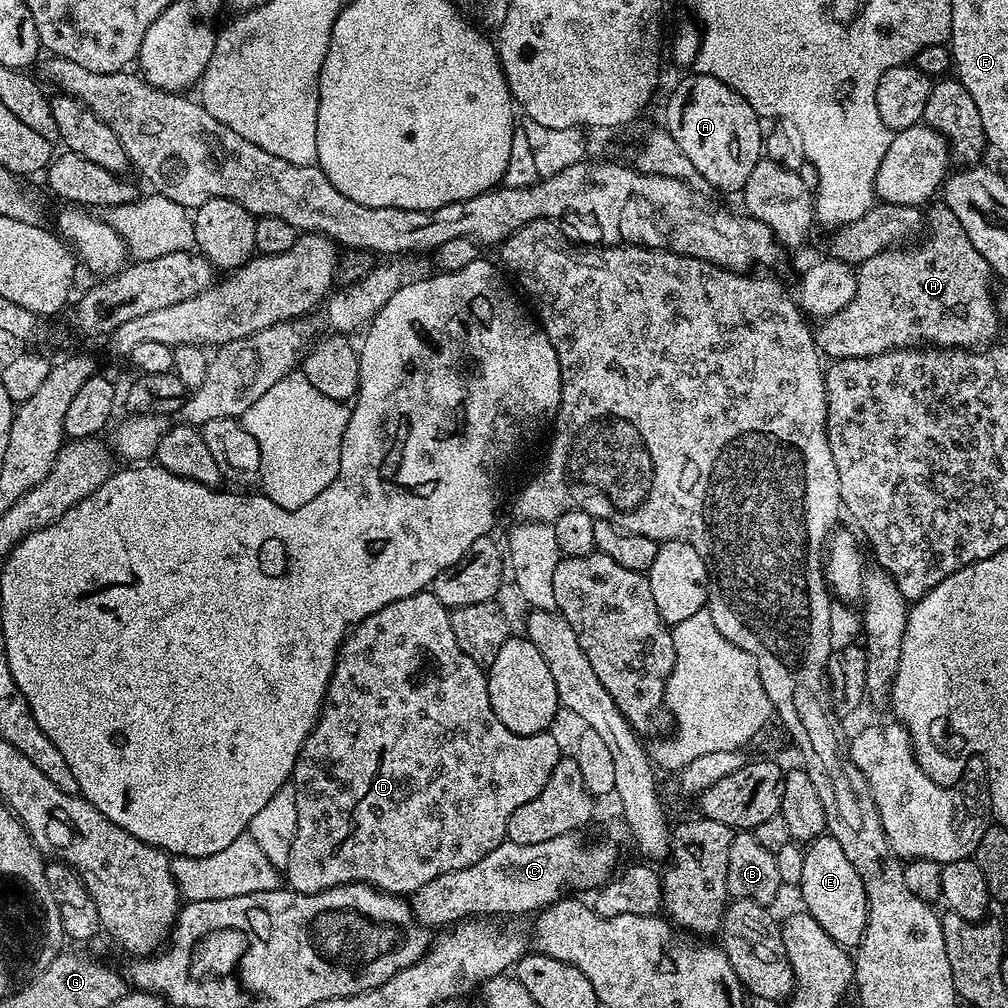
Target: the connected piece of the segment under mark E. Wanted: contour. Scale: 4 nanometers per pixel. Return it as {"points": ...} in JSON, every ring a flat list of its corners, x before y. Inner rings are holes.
{"points":[[822,835,807,845,802,862,802,882,798,892,804,899,803,907,844,948,855,949,868,925,868,895,858,870,846,859,842,846,830,835]]}

